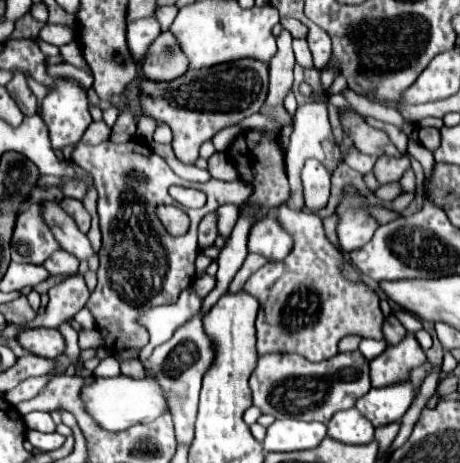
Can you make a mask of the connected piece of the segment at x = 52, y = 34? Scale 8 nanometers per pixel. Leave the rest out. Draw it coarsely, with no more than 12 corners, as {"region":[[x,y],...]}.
{"region":[[44,24],[40,38],[54,46],[74,40],[68,26]]}

